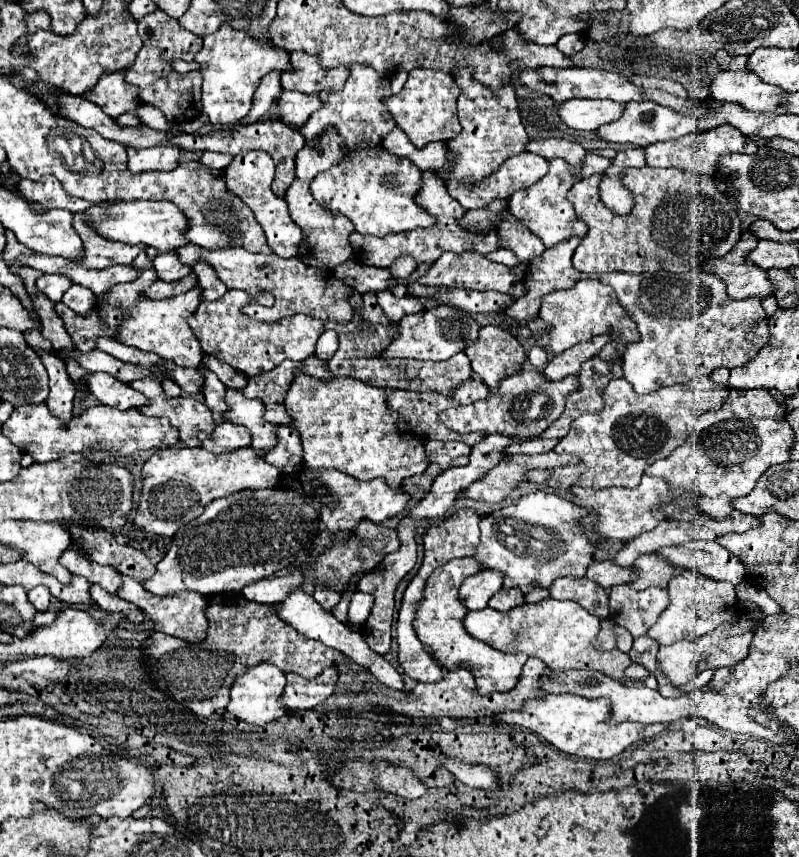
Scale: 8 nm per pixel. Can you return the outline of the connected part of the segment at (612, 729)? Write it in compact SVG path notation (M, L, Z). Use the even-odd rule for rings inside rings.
M562 693L562 695L548 695L544 701L528 701L528 705L524 705L522 711L502 713L502 715L496 715L496 719L510 723L510 725L520 725L544 737L550 745L554 745L562 753L576 755L582 759L612 759L624 753L632 743L650 739L668 727L666 723L656 723L656 725L608 723L610 715L612 715L610 701L606 697L586 699L580 695Z

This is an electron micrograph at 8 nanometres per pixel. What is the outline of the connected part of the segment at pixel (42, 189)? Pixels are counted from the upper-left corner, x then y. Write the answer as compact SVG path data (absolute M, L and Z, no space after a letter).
M42 177L40 181L34 181L34 183L22 179L18 189L28 201L48 205L50 209L60 207L60 209L68 209L68 211L76 213L76 211L86 211L86 209L92 207L92 203L64 193L64 187L54 177Z

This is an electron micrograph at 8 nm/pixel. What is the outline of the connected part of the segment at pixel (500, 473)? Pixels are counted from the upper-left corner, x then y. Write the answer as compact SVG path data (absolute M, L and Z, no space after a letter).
M554 451L540 453L540 455L510 455L504 457L496 469L488 471L484 479L472 483L464 495L474 501L486 503L502 503L516 487L526 483L526 473L530 469L554 469L578 465L578 457L574 455L558 455Z

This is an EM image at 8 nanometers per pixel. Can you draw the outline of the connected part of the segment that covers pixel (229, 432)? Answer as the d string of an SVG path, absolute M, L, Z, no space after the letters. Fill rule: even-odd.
M226 421L226 423L216 425L212 435L200 433L200 441L202 441L202 447L212 453L226 453L226 451L250 447L252 437L250 437L248 429Z

